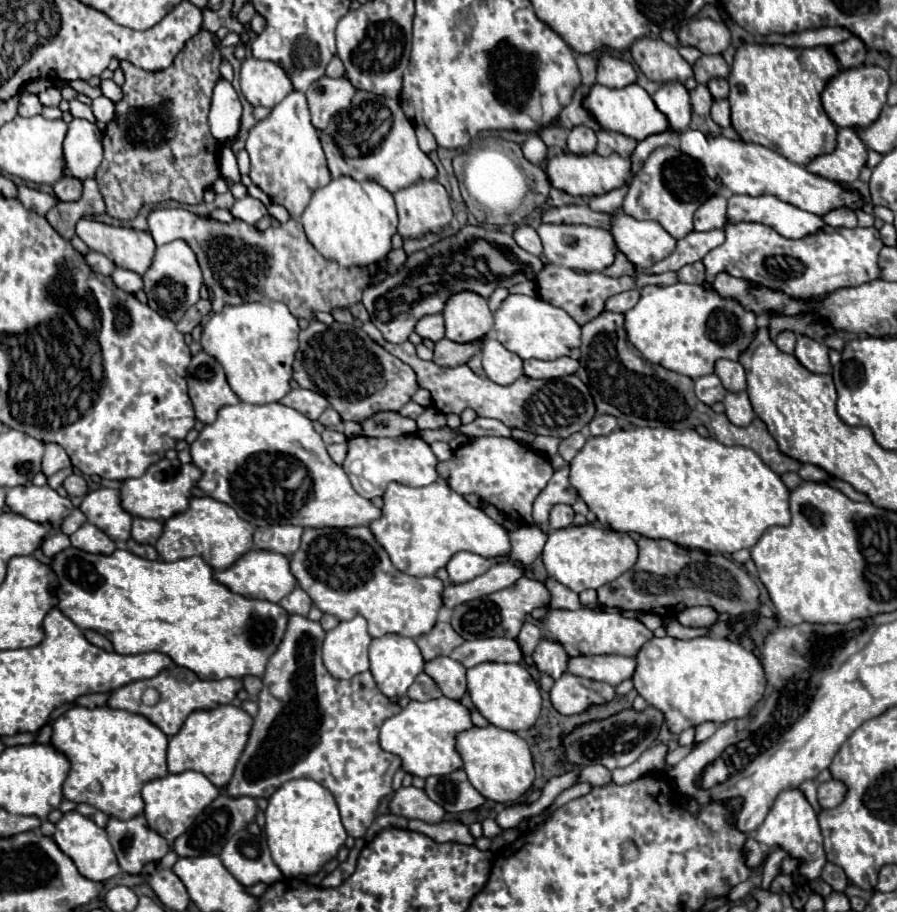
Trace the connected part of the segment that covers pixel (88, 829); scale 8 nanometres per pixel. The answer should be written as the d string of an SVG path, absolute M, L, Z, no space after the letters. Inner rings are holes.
M69 811L63 815L63 819L57 823L57 831L53 835L55 843L59 845L59 849L73 859L75 867L79 869L79 873L91 881L107 881L111 877L115 877L121 869L119 863L115 859L115 853L111 849L111 843L107 839L105 829L97 827L91 819L83 817L77 811Z

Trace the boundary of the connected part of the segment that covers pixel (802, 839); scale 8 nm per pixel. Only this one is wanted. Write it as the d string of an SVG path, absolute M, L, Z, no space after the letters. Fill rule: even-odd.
M799 787L793 789L785 789L777 795L775 803L771 805L771 811L767 813L765 821L759 825L755 839L759 843L765 843L769 847L781 847L785 849L791 857L803 859L803 865L799 867L801 875L805 875L809 881L819 879L821 869L825 865L825 851L823 851L823 835L817 823L817 813L811 807L811 803L807 801L807 797L803 795L803 791Z

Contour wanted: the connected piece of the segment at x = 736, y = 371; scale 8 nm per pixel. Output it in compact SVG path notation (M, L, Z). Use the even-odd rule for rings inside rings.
M719 359L715 363L715 375L719 375L723 387L727 391L743 391L745 385L745 369L737 363L737 361L729 361L729 359Z

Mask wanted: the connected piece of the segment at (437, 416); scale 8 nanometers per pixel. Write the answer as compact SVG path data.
M431 407L423 415L417 417L417 425L419 425L419 431L423 431L423 429L441 429L441 427L447 427L447 421L445 421L445 415L439 409Z

